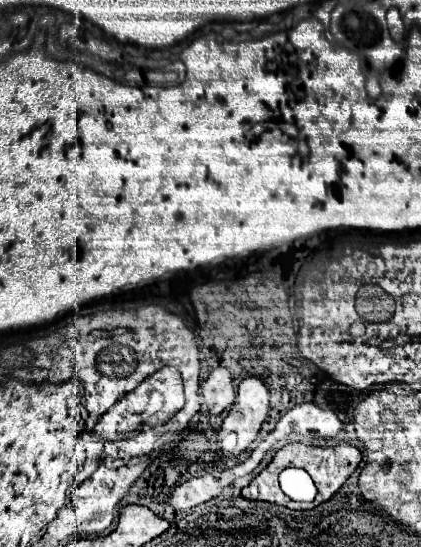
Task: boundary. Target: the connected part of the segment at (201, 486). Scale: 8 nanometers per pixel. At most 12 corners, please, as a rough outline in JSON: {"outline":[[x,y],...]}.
{"outline":[[213,474],[191,478],[175,488],[177,510],[219,496],[229,480]]}

